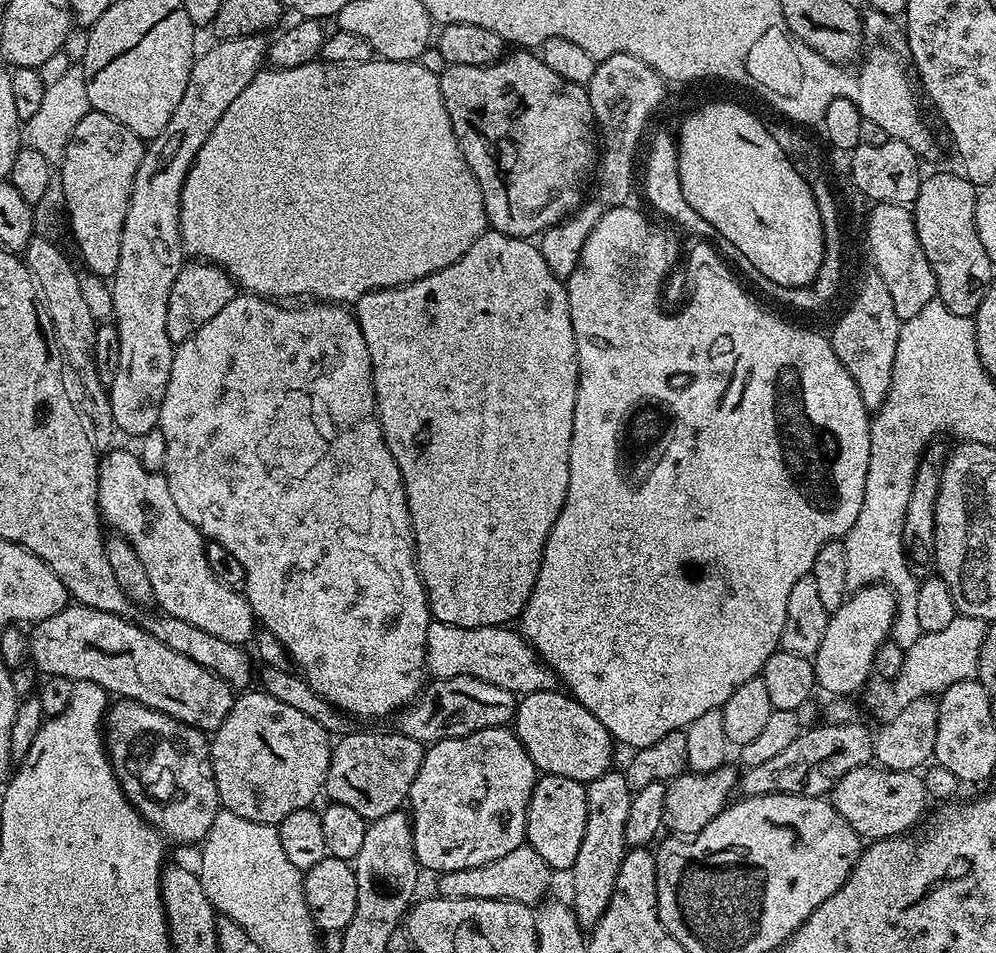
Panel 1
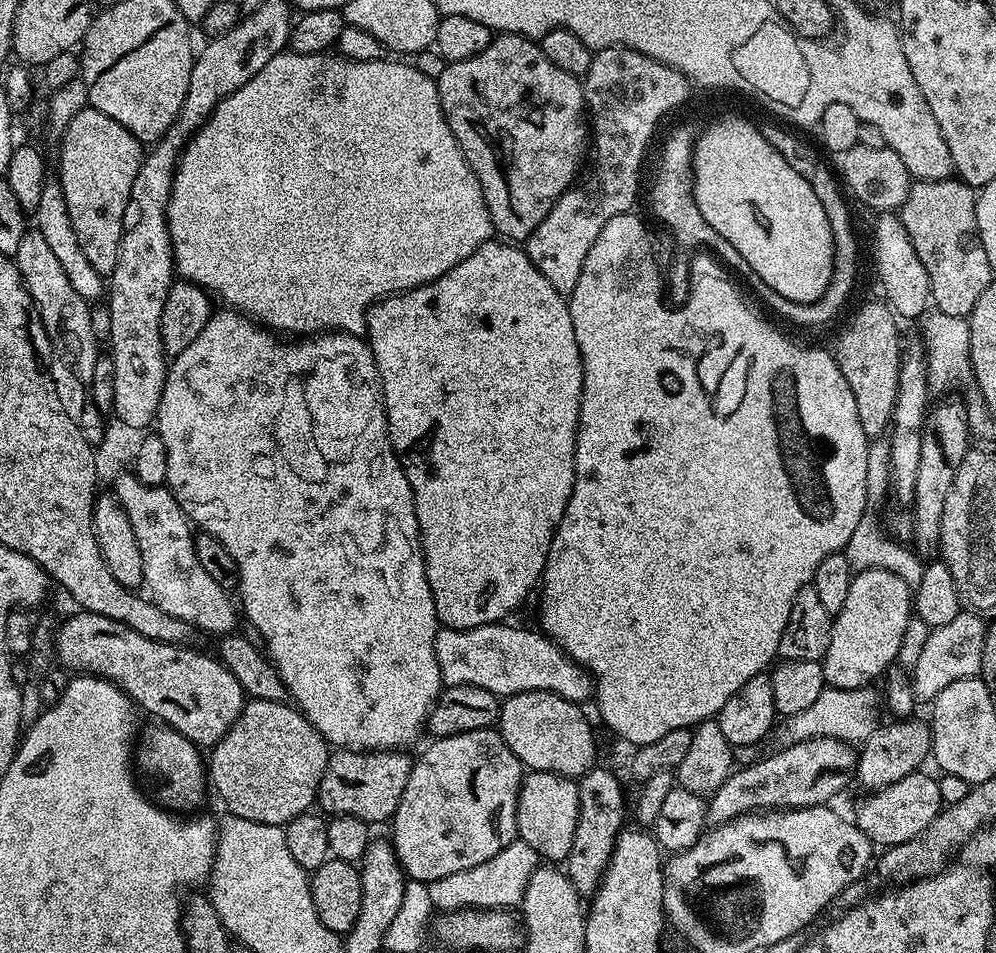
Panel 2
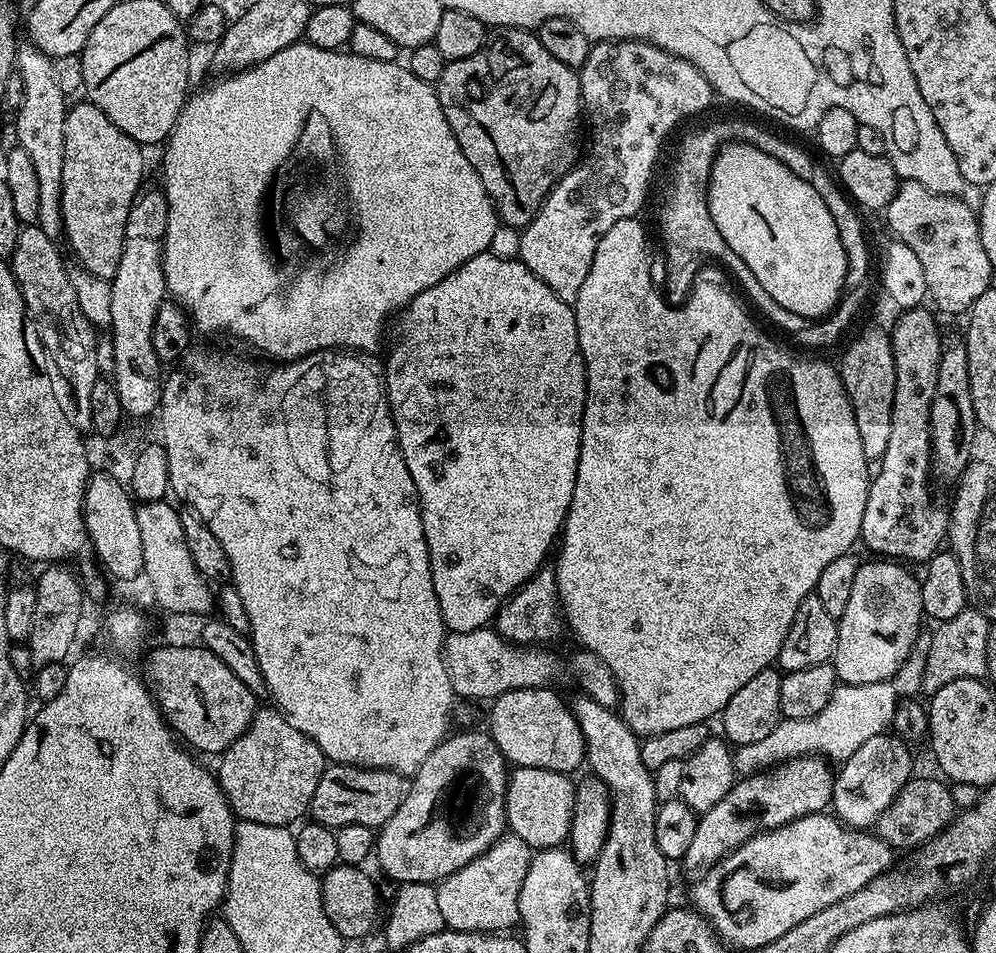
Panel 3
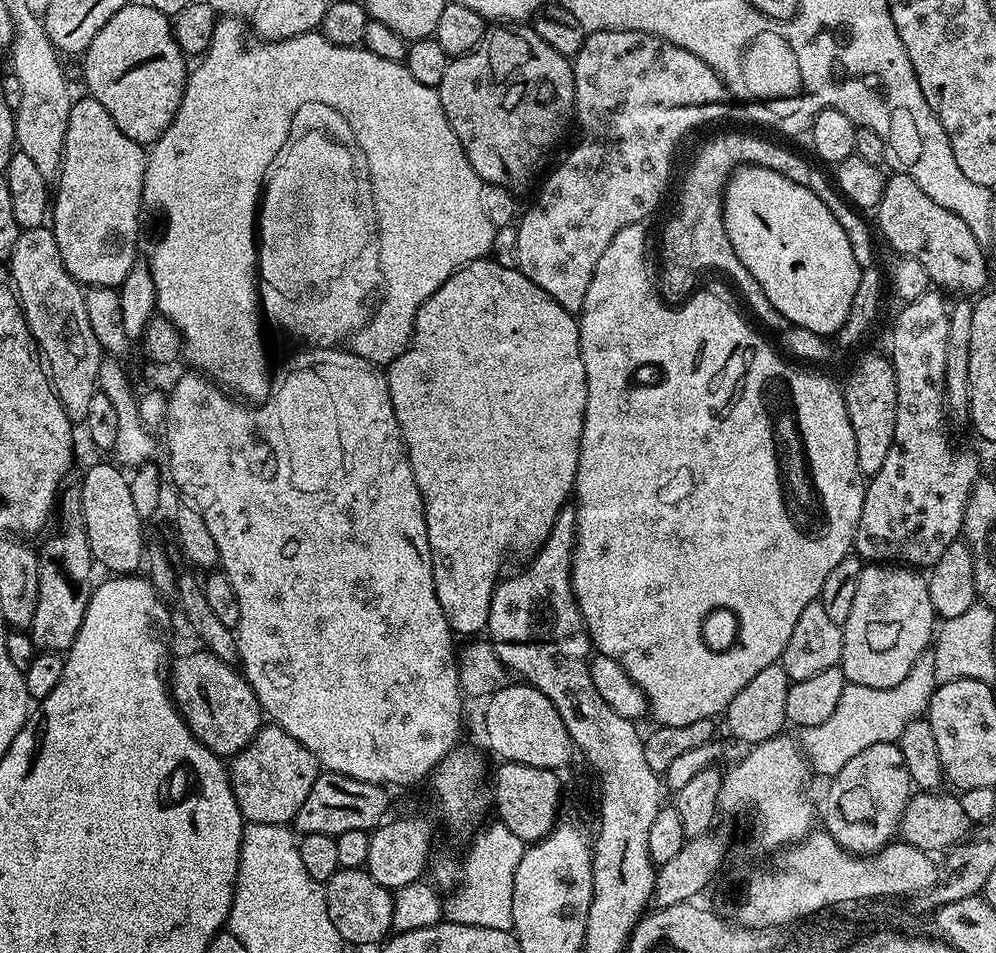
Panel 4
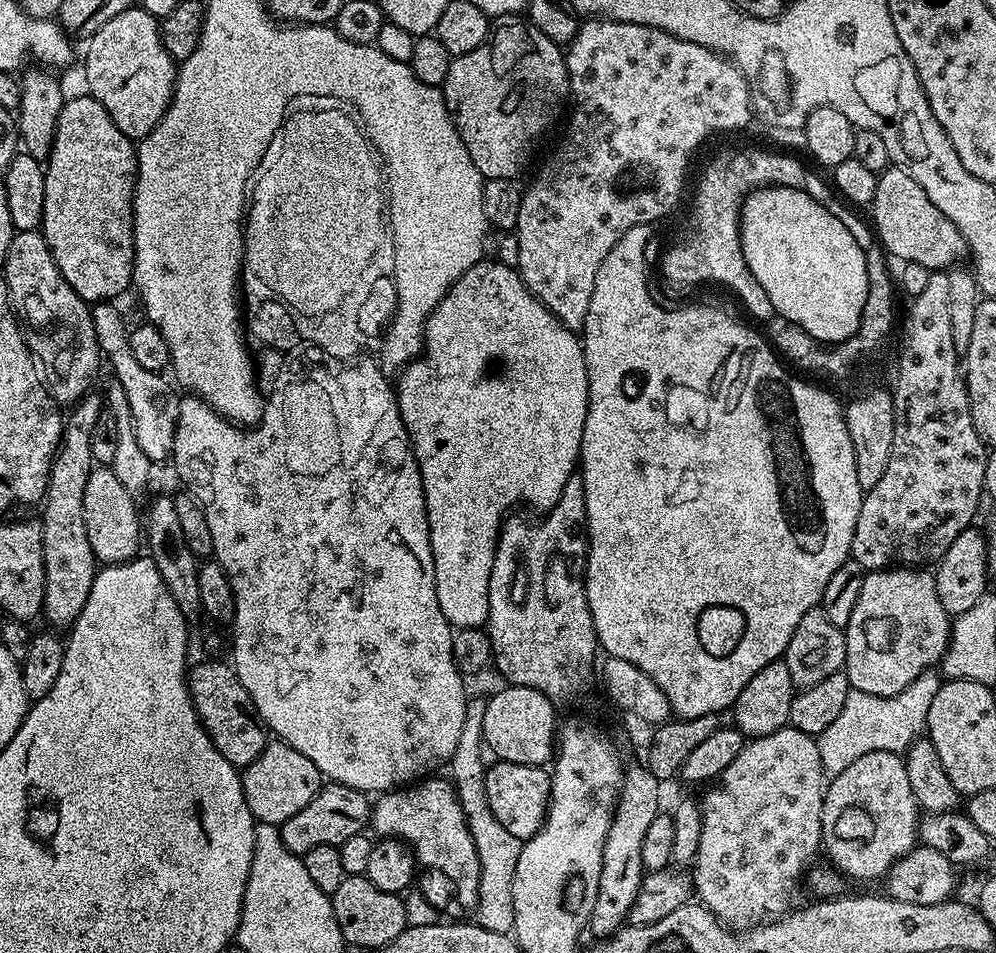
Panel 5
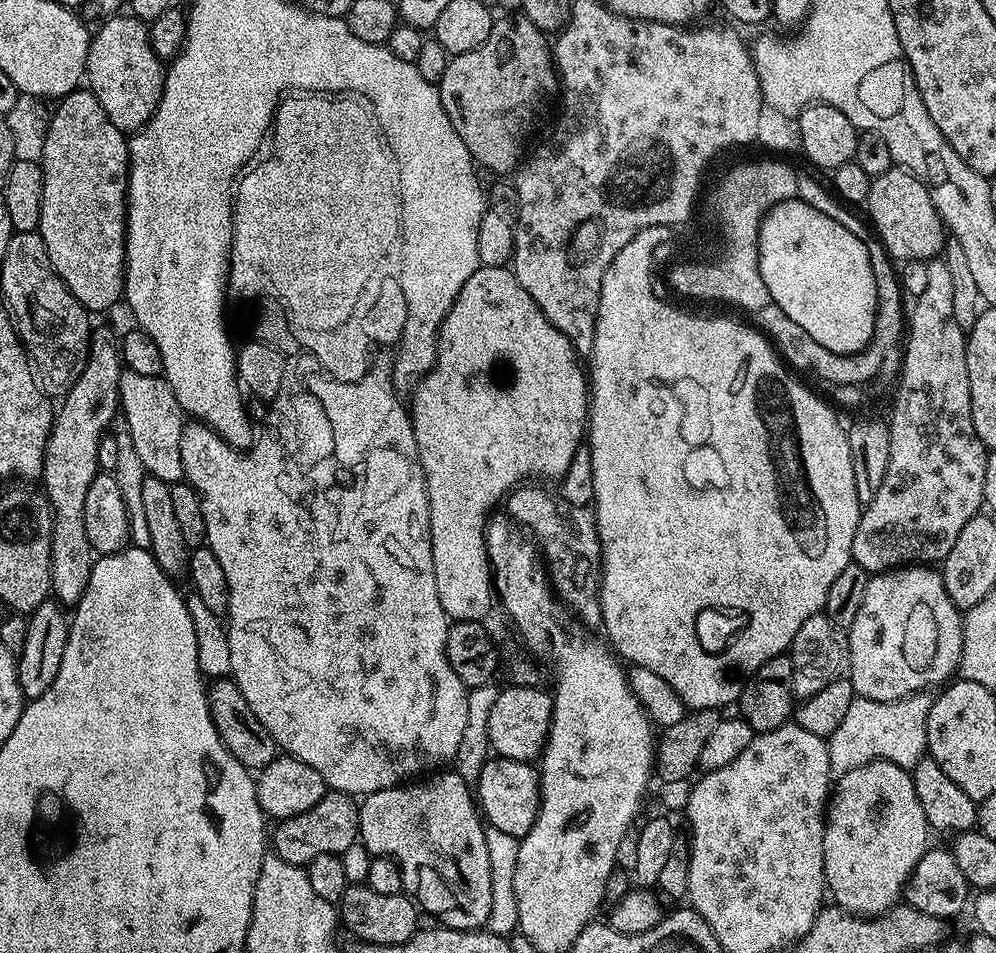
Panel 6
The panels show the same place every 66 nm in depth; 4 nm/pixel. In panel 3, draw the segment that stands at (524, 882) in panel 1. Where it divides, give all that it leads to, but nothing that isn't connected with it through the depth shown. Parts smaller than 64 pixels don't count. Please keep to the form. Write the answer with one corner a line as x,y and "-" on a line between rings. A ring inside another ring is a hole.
505,834
495,840
492,847
486,849
481,856
474,858
474,862
462,866
462,870
439,881
435,885
435,890
438,894
438,910
442,913
445,929
454,932
491,932
493,934
512,930
512,927
515,929
520,919
518,894
522,890
522,882
533,855
533,849
529,848
526,842
522,842
522,838

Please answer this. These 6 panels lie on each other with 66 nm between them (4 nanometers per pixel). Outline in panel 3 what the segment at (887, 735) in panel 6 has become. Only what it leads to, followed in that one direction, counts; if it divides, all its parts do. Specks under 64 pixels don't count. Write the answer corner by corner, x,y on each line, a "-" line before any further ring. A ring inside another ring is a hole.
921,630
916,636
914,646
902,662
892,679
875,686
838,686
834,694
830,694
830,702
814,718
781,718
778,726
761,738
759,742
739,745
733,751
734,766
741,777
778,766
785,760
795,756
822,756
829,762
843,762
858,750
858,746
870,742
870,738
883,736
892,728
895,710
905,698
912,698
924,687
926,674
926,658
930,654
932,632

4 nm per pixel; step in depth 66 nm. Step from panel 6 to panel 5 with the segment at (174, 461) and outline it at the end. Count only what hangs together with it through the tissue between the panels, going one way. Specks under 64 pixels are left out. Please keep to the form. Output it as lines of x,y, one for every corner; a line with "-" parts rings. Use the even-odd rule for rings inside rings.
96,302
91,305
96,345
100,348
106,364
108,360
109,366
112,367
112,372
116,375
113,376
115,383
120,384
122,390
126,390
130,418
134,422
134,438
138,438
138,446
142,454
146,454
146,458
150,458
153,462
167,461
172,455
174,446
174,430
181,397
176,396
177,389
171,383
168,385
161,373
145,370
134,359
128,341
129,325
124,325
124,320
120,317
116,306
112,302

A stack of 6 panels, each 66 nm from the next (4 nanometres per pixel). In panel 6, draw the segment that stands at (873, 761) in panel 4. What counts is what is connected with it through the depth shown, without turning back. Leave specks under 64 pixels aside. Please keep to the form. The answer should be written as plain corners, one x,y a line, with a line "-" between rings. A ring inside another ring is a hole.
885,760
850,770
835,781
824,821
824,883
835,907
857,916
883,916
901,903
912,872
930,847
930,827
915,794
912,773

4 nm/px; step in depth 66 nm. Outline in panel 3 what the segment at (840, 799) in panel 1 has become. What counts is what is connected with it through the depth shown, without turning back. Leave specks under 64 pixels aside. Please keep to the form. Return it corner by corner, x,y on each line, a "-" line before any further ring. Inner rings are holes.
943,779
940,780
909,780
890,807
876,821
875,835
886,841
893,850
915,850
927,840
933,840
946,825
952,823
958,812
951,787

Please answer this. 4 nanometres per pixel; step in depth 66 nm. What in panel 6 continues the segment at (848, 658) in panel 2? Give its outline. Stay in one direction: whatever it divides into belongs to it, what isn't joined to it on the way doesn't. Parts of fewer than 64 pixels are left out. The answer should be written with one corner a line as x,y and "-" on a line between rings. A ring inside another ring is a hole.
905,566
873,575
858,618
847,629
853,690
857,696
890,702
932,690
935,684
947,685
960,666
963,625
961,609
950,602
943,575
935,567

